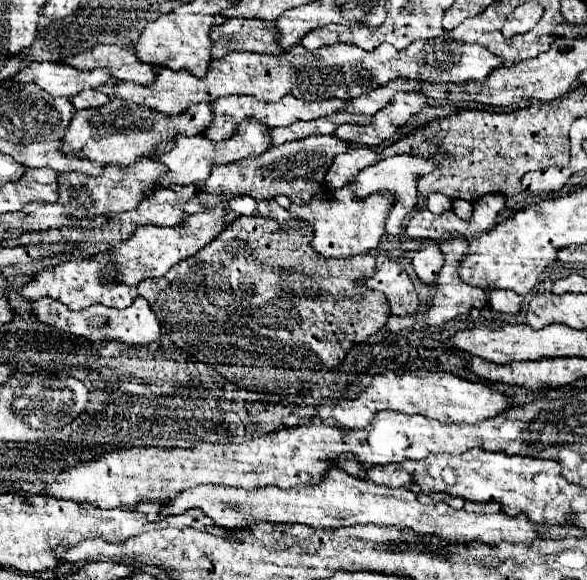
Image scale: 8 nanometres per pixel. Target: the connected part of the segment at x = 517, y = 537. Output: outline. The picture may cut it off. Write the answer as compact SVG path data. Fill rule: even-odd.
M329 469L327 475L321 477L321 481L317 485L303 485L303 487L289 487L289 489L281 489L281 487L255 487L255 489L239 489L239 487L221 487L221 485L199 485L193 489L187 489L183 493L177 493L173 503L165 503L159 511L159 517L167 517L171 513L183 513L185 509L201 509L215 525L219 527L251 527L257 525L261 521L273 521L273 523L303 523L309 525L313 529L335 529L335 527L349 527L349 525L395 525L399 529L413 529L421 535L437 535L445 541L483 541L489 545L499 545L503 541L507 543L525 543L531 545L535 539L541 539L541 533L537 531L537 523L533 523L527 513L519 513L517 517L511 517L507 513L491 513L491 515L481 515L481 513L469 513L465 509L453 509L451 505L447 505L445 501L435 501L435 503L421 503L417 499L417 495L413 491L409 491L407 487L397 487L397 489L389 489L389 487L381 487L375 485L371 481L363 481L357 477L351 477L349 473L345 473L343 469Z

